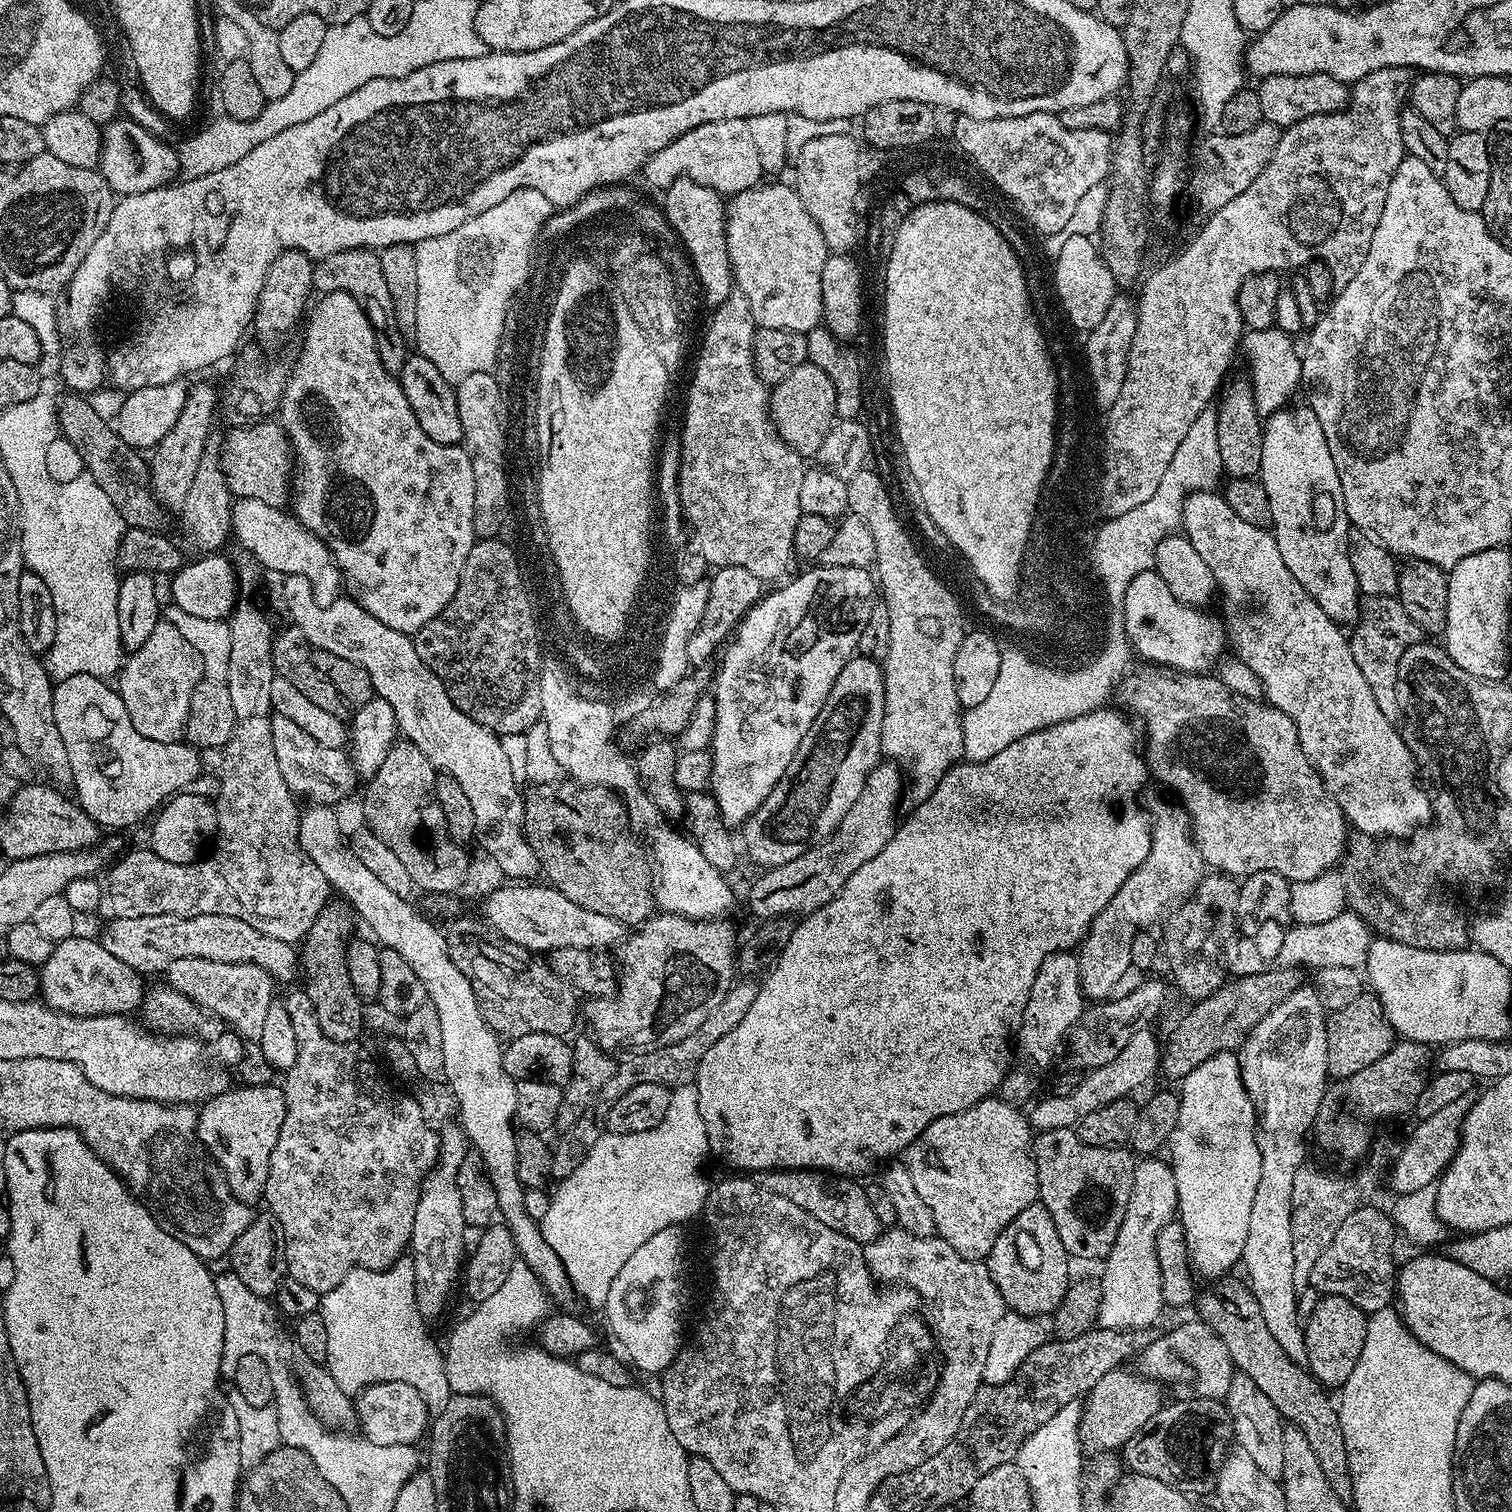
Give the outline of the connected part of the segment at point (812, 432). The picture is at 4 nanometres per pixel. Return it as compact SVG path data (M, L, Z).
M810 363L798 366L792 373L786 374L782 382L771 385L768 415L776 433L793 448L797 457L815 457L822 446L822 438L830 434L832 425L838 419L834 406L834 382L830 382L830 378L826 378L825 372L818 370L818 366Z

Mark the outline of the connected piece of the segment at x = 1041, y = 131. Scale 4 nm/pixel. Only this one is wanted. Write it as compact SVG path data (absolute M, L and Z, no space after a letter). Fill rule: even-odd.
M1055 112L985 120L957 115L955 125L960 144L976 157L1000 187L1012 194L1019 215L1044 236L1063 233L1066 222L1070 222L1074 209L1078 207L1078 201L1088 191L1101 187L1112 170L1113 137L1102 130L1070 130L1070 126L1066 126Z

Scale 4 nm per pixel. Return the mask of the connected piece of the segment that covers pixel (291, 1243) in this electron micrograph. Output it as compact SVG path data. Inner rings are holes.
M307 991L292 992L283 997L282 1002L290 1013L290 1022L294 1026L294 1035L298 1038L298 1062L289 1068L283 1077L282 1087L286 1098L286 1118L282 1122L282 1130L278 1134L278 1142L274 1146L274 1154L270 1154L270 1174L266 1178L266 1190L263 1203L267 1211L278 1218L284 1231L286 1242L286 1262L288 1275L294 1277L302 1286L318 1293L334 1290L344 1276L355 1268L369 1268L371 1271L383 1271L391 1267L396 1260L409 1251L414 1230L414 1212L418 1210L420 1187L428 1177L428 1171L436 1167L436 1159L440 1157L440 1138L437 1129L428 1125L425 1109L415 1095L407 1096L404 1092L396 1092L396 1088L384 1077L384 1072L371 1060L364 1056L360 1060L359 1043L343 1044L334 1042L334 1038L326 1038L322 1034L322 1026L318 1026L318 1014L314 1010L314 1002Z

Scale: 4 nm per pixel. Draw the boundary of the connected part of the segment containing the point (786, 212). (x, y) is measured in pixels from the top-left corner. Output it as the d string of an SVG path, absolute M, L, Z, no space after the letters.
M764 182L757 187L746 189L745 192L737 192L735 196L727 201L724 229L726 230L726 246L728 247L730 262L732 263L735 287L746 298L746 302L750 302L752 318L759 327L769 328L770 330L790 330L791 332L803 332L807 334L811 328L817 327L817 325L823 321L822 266L828 261L830 253L826 242L822 238L822 230L818 230L814 218L810 218L810 214L806 214L806 206L802 206L802 202L798 198L795 187L788 185L787 188L784 184L767 184L767 182Z

